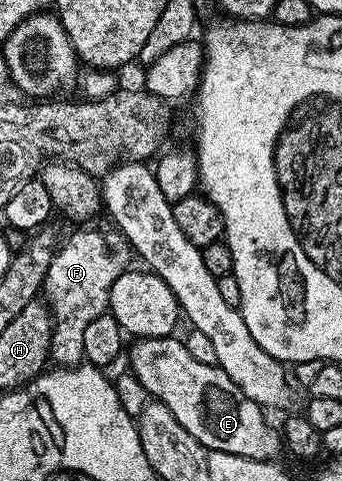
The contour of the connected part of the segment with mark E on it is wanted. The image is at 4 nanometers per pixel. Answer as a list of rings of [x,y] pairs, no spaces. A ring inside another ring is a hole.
[[[175,335],[140,337],[130,342],[129,372],[138,379],[141,387],[145,387],[145,391],[154,400],[165,403],[165,407],[173,411],[173,419],[177,419],[177,423],[181,423],[181,427],[185,427],[185,431],[189,431],[189,435],[193,435],[193,439],[197,439],[197,443],[201,443],[204,449],[212,453],[241,455],[245,459],[278,462],[279,456],[284,456],[285,453],[283,435],[276,426],[274,429],[267,422],[268,414],[263,406],[253,403],[253,399],[249,399],[249,395],[245,395],[245,391],[241,391],[241,387],[237,387],[237,383],[233,383],[233,379],[229,379],[229,375],[225,375],[225,371],[218,365],[200,363],[198,359],[193,359],[193,355],[189,355],[186,344],[180,338],[178,341],[177,338],[178,336]]]

